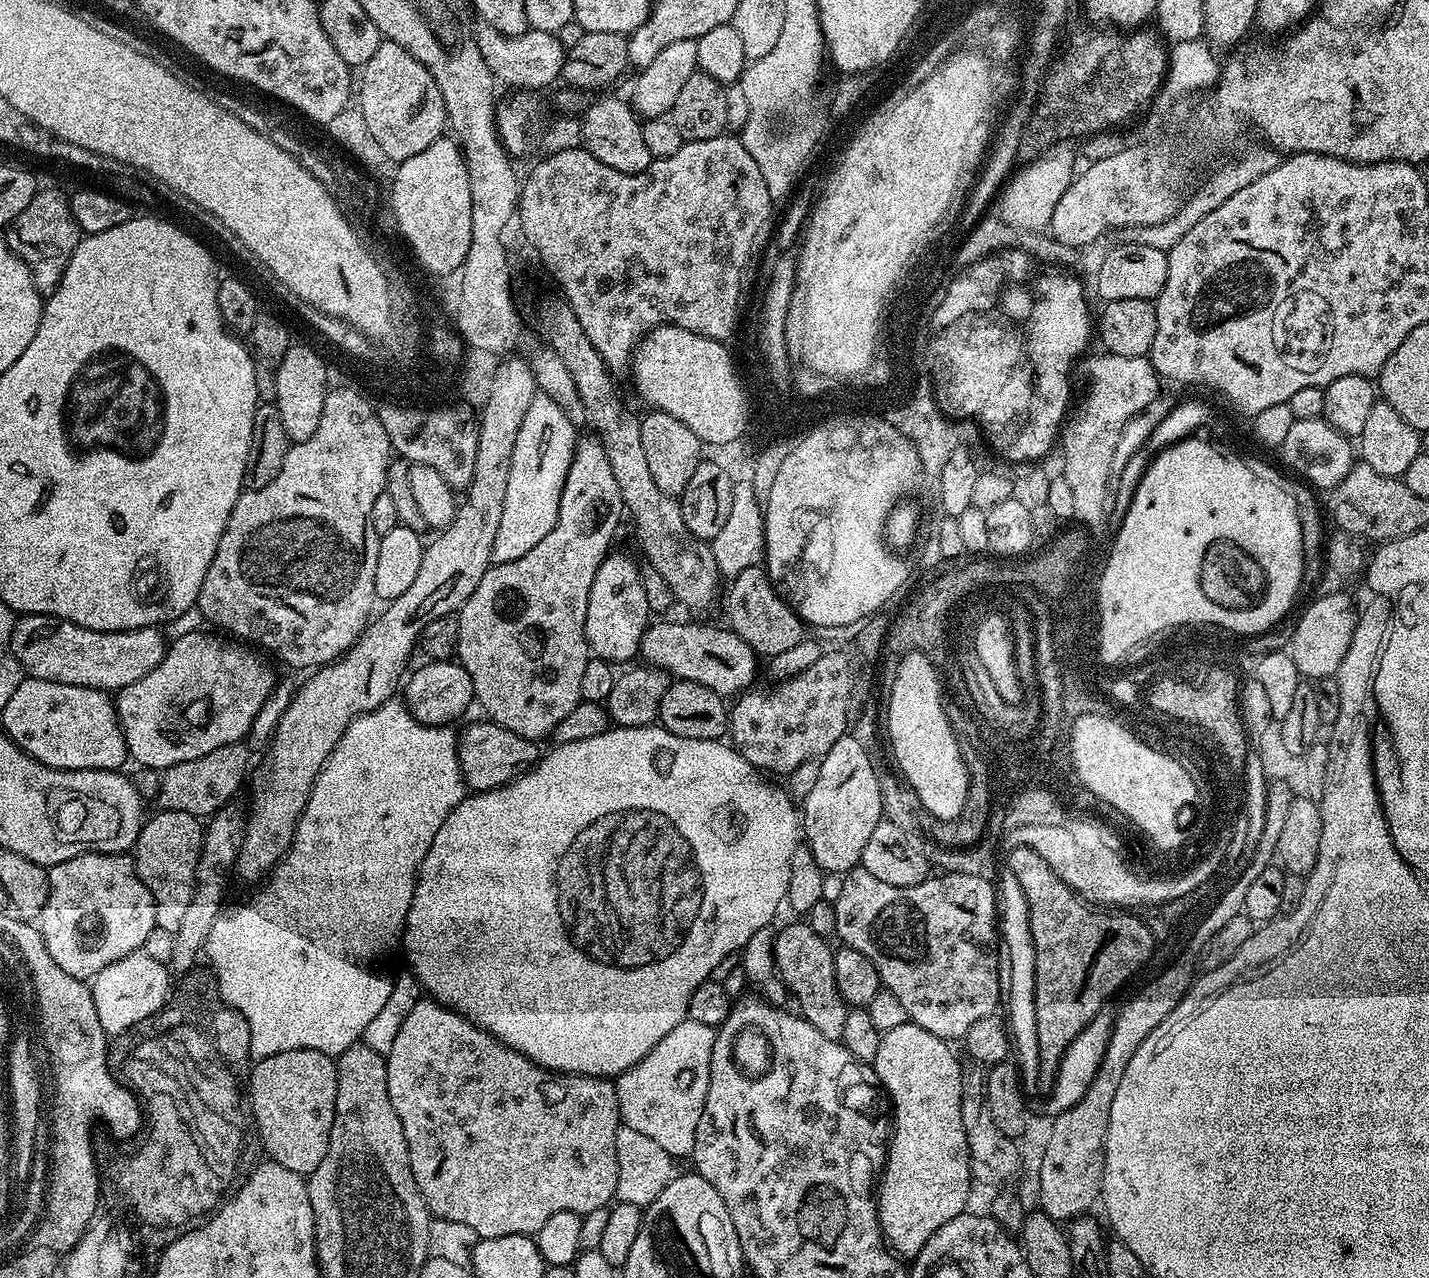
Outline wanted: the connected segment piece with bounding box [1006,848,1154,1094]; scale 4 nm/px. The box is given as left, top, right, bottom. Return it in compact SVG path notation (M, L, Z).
M1014 848L1007 855L1006 866L1014 874L1014 878L1018 878L1018 886L1022 886L1022 894L1026 894L1026 906L1030 910L1030 930L1036 951L1036 997L1034 998L1034 1014L1038 1018L1038 1082L1036 1086L1041 1093L1044 1091L1044 1094L1048 1094L1056 1085L1056 1075L1062 1066L1062 1058L1068 1047L1074 1042L1074 1038L1078 1038L1078 1034L1095 1018L1098 1010L1109 1003L1108 999L1151 958L1154 937L1139 915L1138 917L1127 916L1124 913L1127 911L1124 910L1097 910L1095 907L1089 906L1077 896L1073 888L1066 886L1066 882L1062 882L1062 878L1058 878L1058 874L1054 874L1054 870L1050 870L1050 866L1046 866L1042 854L1034 854L1034 850L1029 848Z

